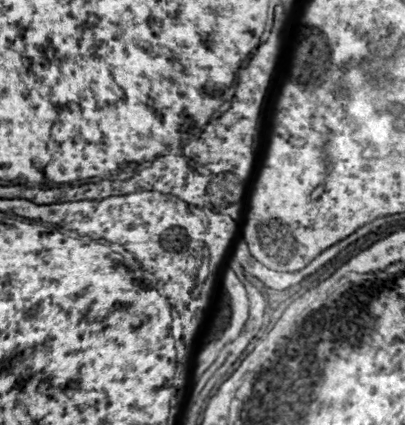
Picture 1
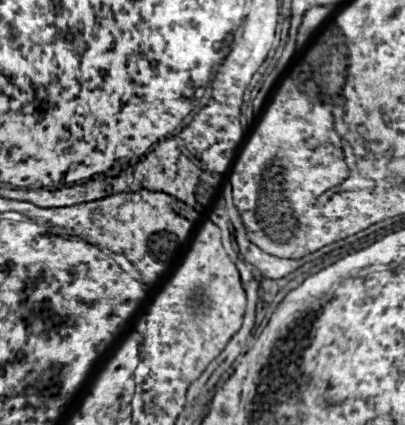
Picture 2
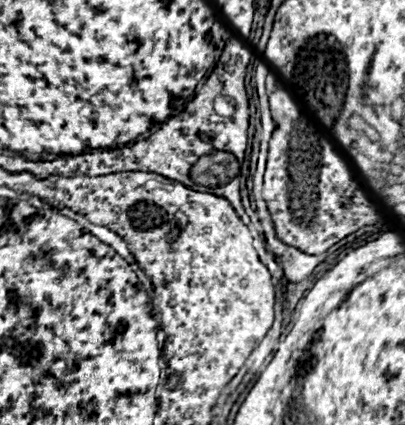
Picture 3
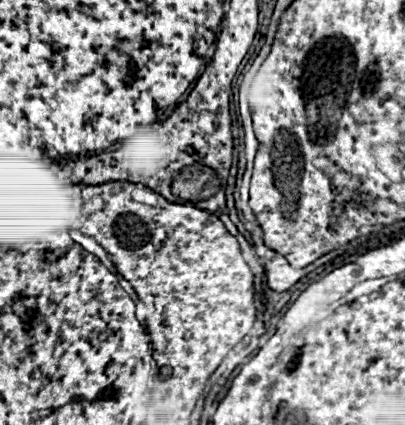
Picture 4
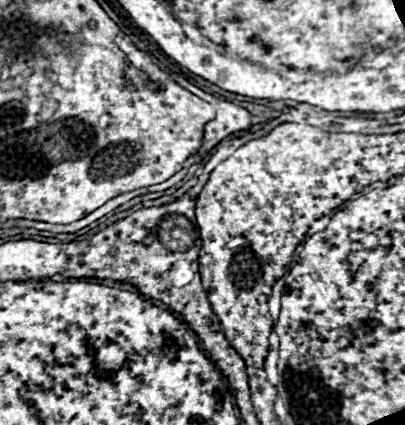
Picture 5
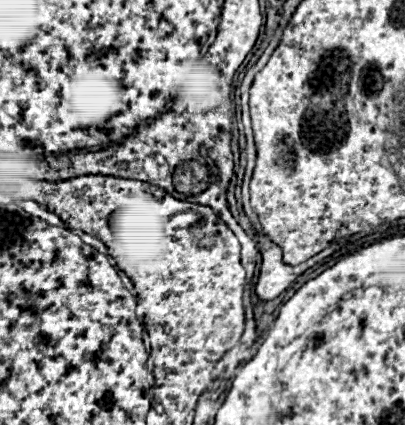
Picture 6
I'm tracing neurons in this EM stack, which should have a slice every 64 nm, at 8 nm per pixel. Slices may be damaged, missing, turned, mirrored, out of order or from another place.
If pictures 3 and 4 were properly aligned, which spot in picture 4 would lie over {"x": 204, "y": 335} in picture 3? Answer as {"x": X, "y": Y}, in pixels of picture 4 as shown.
{"x": 189, "y": 336}

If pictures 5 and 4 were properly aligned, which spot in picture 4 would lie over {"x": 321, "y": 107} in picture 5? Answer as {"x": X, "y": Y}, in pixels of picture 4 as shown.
{"x": 249, "y": 359}

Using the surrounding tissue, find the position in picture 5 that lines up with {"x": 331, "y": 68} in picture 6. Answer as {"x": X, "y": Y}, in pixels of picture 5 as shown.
{"x": 17, "y": 159}

